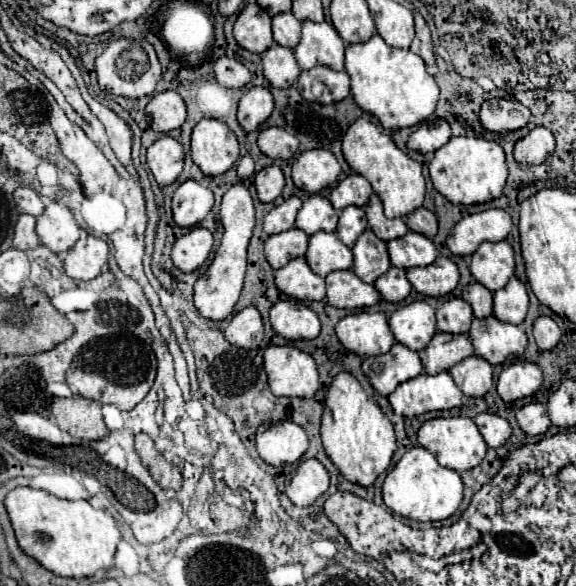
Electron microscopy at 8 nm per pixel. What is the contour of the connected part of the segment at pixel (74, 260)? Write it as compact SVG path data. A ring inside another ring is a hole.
M83 232L77 244L63 258L67 276L75 280L93 280L105 268L109 260L109 244L103 238Z

